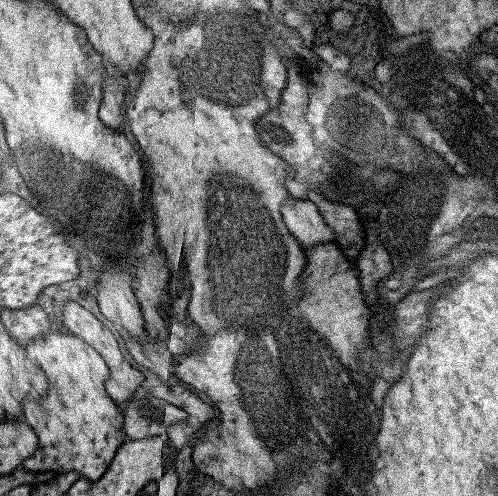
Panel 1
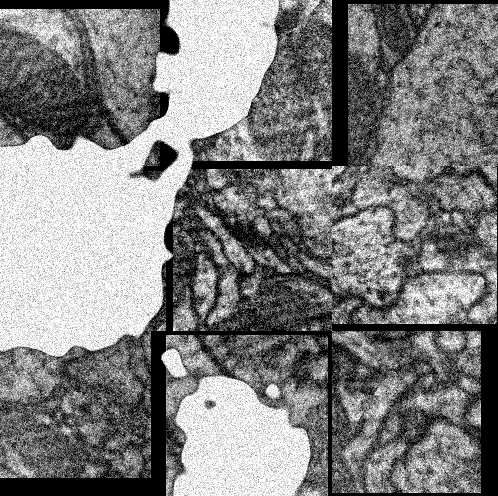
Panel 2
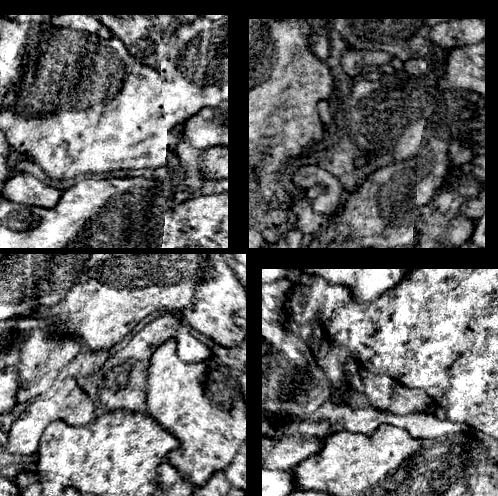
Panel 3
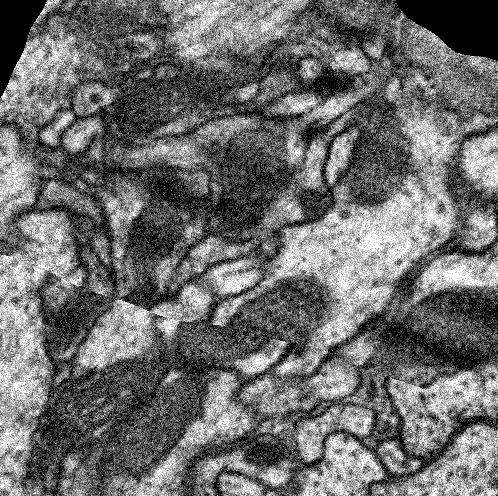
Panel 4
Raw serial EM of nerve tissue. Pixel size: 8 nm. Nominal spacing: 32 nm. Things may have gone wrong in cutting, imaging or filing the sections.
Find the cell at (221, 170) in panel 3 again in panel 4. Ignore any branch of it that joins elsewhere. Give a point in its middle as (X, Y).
(336, 377)

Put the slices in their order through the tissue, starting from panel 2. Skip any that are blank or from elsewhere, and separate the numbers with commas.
2, 4, 1, 3

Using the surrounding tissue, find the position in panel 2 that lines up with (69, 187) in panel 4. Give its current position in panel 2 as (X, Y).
(436, 388)

